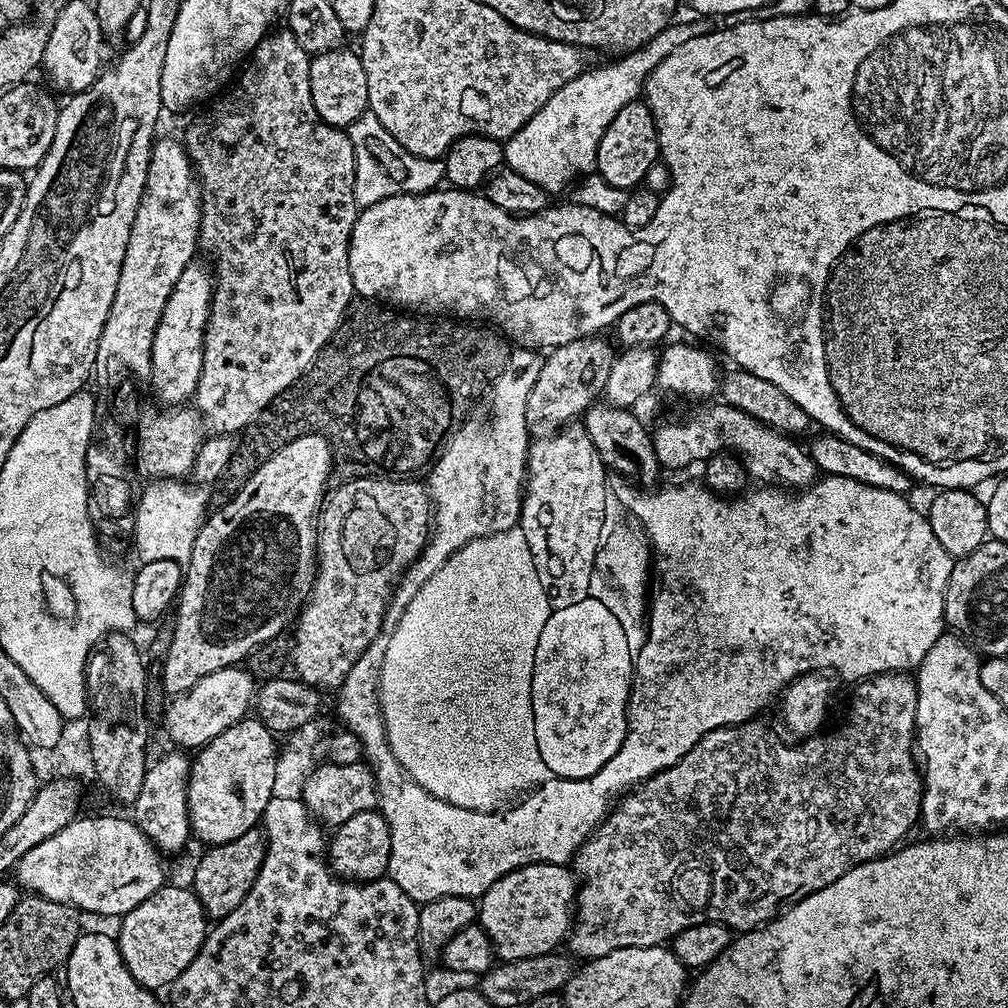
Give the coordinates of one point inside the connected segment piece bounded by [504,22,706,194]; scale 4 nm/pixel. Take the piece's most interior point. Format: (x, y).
(559, 144)

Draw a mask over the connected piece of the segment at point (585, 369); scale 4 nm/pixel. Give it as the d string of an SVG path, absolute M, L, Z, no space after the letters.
M597 334L566 342L551 349L543 357L538 370L538 382L534 382L526 402L526 422L533 433L560 430L571 425L575 416L576 419L583 417L584 413L604 396L604 387L614 359L614 351L612 352L604 338Z

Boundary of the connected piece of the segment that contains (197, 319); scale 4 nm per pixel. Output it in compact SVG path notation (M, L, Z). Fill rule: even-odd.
M199 262L188 264L186 270L182 270L182 278L174 282L174 294L170 294L166 310L162 310L162 322L158 322L152 347L150 385L161 400L161 405L180 406L193 399L198 378L202 374L204 331L212 309L213 287L213 273L207 272Z

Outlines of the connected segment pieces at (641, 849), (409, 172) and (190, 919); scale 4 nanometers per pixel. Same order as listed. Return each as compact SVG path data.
M883 672L859 681L855 688L856 693L848 704L848 721L833 732L825 731L823 734L807 737L801 743L804 744L801 748L783 744L764 724L734 724L706 734L681 760L674 762L674 766L654 774L631 789L592 831L592 835L574 857L574 872L580 879L578 911L566 940L567 951L573 957L584 956L580 958L589 961L595 956L605 956L623 948L655 948L671 941L682 930L694 928L697 924L726 924L732 930L759 928L760 925L775 920L785 908L790 908L802 898L822 890L822 886L830 886L830 882L842 878L842 874L846 874L854 866L867 860L877 860L893 851L905 839L903 836L912 827L917 827L924 793L922 773L914 755L916 681L903 672Z
M370 111L364 112L349 125L348 133L355 154L355 202L361 209L402 193L435 191L445 181L445 162L442 158L425 159L410 154Z
M172 882L165 883L163 888L159 888L157 892L150 894L150 898L146 898L138 906L134 906L134 910L125 914L119 924L118 943L124 965L130 970L133 978L149 990L167 989L172 985L178 978L178 974L182 974L182 970L186 970L186 966L190 966L190 962L194 962L194 958L200 952L200 947L204 945L205 936L210 931L209 917L205 916L204 908L195 892L192 891L191 887L179 888Z

